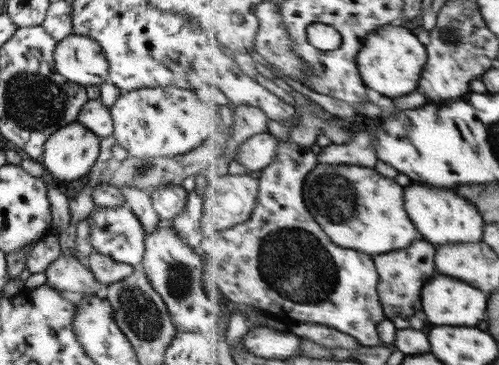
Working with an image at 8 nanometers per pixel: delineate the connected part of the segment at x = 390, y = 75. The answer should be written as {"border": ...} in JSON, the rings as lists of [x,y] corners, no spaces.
{"border":[[[398,24],[380,27],[369,36],[369,43],[365,43],[365,51],[361,51],[361,71],[365,71],[369,87],[389,97],[403,97],[417,91],[421,87],[419,83],[423,79],[427,61],[429,61],[427,45],[419,41],[419,37],[411,29]]]}

